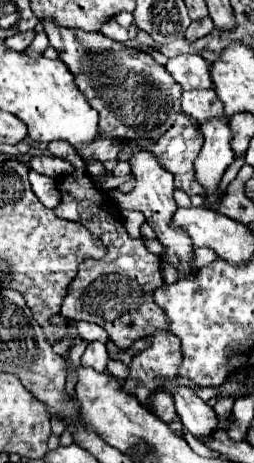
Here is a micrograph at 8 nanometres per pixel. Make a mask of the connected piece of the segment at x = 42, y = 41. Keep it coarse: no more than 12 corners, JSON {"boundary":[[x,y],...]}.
{"boundary":[[44,31],[36,33],[26,55],[38,57],[49,46]]}

